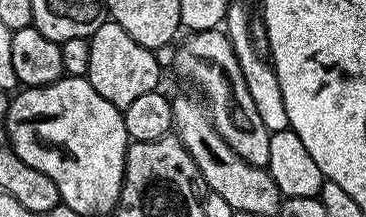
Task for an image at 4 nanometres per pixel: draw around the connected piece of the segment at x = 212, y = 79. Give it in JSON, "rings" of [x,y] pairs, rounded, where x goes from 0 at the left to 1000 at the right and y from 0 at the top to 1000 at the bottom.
{"rings":[[[607,134],[536,143],[505,171],[511,180],[497,203],[484,203],[489,217],[475,253],[478,318],[514,378],[544,401],[538,415],[557,456],[563,433],[560,470],[601,631],[612,631],[612,650],[623,650],[634,691],[678,760],[724,779],[732,760],[732,650],[743,608],[710,544],[710,516],[699,507],[689,442],[678,429],[678,392],[667,392],[667,336],[656,336],[656,281],[645,281],[634,189]]]}

